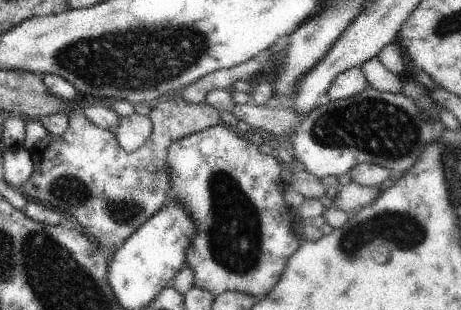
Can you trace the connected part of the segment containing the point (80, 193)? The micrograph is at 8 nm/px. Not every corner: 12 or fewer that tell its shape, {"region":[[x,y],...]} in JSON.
{"region":[[177,94],[129,154],[74,103],[20,192],[116,249],[171,201],[171,145],[221,111]]}

